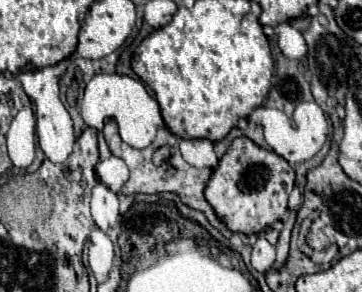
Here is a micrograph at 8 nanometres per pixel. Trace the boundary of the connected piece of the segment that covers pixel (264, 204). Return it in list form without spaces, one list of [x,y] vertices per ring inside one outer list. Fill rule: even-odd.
[[[236,138],[220,164],[212,170],[210,182],[206,184],[204,196],[214,208],[216,216],[226,224],[230,232],[240,234],[260,234],[282,218],[288,208],[288,194],[294,188],[292,166],[278,156],[274,150],[264,150],[256,146],[250,138]],[[266,180],[266,186],[264,186]]]

